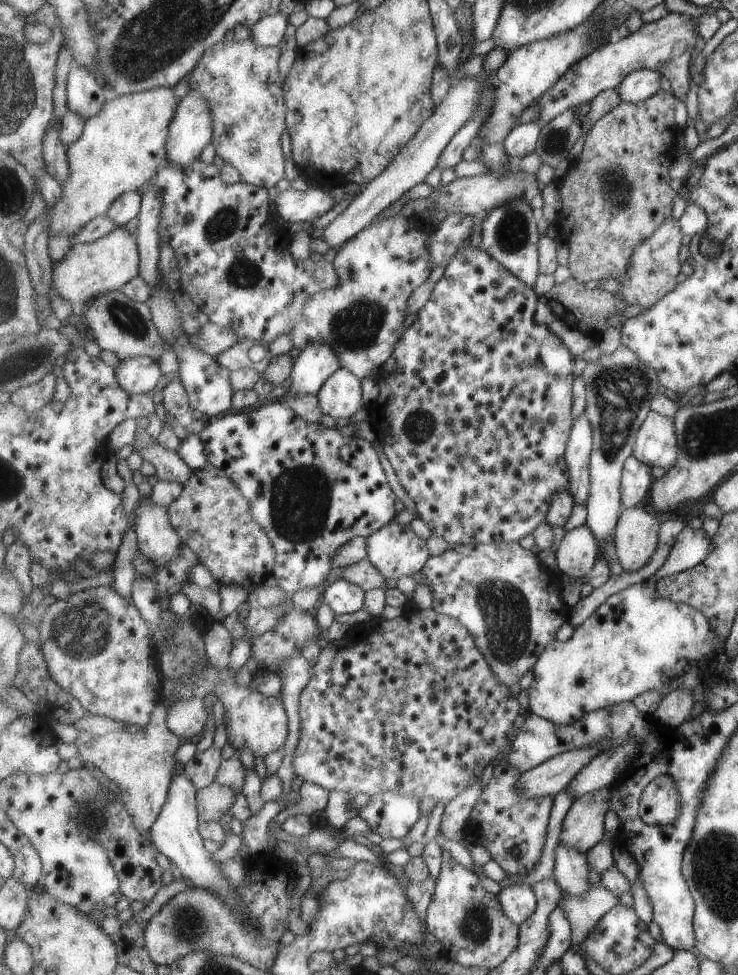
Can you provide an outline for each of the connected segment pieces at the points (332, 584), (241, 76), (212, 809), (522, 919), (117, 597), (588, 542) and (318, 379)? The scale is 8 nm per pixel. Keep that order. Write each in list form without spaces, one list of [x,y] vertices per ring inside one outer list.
[[[335,575],[323,588],[322,599],[335,615],[353,614],[365,607],[366,591]]]
[[[252,37],[247,40],[232,42],[229,38],[221,40],[215,48],[207,50],[199,64],[189,73],[189,90],[197,90],[211,108],[213,116],[212,143],[216,154],[222,160],[241,174],[241,181],[245,184],[275,188],[285,176],[285,154],[283,154],[283,132],[287,129],[286,98],[284,83],[286,80],[279,74],[279,60],[281,60],[280,46],[259,46]]]
[[[217,782],[198,790],[197,802],[199,802],[200,822],[220,822],[227,810],[235,804],[237,791],[231,786],[221,786]]]
[[[515,884],[502,890],[498,895],[505,915],[511,922],[523,925],[537,912],[538,897],[533,887],[527,884]]]
[[[112,585],[110,586],[99,586],[97,588],[88,588],[76,593],[71,593],[64,600],[56,600],[42,616],[43,622],[41,622],[41,640],[45,640],[43,644],[43,652],[45,659],[48,663],[49,671],[51,676],[55,678],[67,690],[71,692],[73,696],[81,700],[83,707],[92,714],[104,715],[120,722],[127,722],[129,725],[137,725],[141,728],[146,728],[147,724],[151,721],[151,714],[155,710],[155,704],[159,700],[164,699],[163,696],[163,674],[158,665],[157,648],[151,646],[151,636],[149,636],[149,624],[141,616],[139,608],[133,604],[134,597],[132,600],[123,598]]]
[[[584,524],[566,532],[555,554],[560,573],[583,578],[599,561],[600,546],[591,528]]]
[[[313,342],[296,358],[288,394],[318,395],[329,378],[342,368],[339,356],[325,342]]]

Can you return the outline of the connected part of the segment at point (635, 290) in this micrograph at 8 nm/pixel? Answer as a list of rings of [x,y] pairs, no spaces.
[[[675,218],[665,220],[665,224],[659,226],[659,230],[655,230],[655,234],[651,238],[647,238],[647,242],[643,242],[641,246],[637,246],[639,250],[635,250],[635,256],[631,258],[631,266],[627,268],[627,272],[623,276],[619,276],[618,282],[621,283],[621,300],[625,300],[629,305],[638,304],[643,307],[651,307],[667,297],[667,294],[675,291],[679,282],[677,282],[677,274],[681,272],[681,246],[683,246],[683,232],[681,232],[681,224]]]

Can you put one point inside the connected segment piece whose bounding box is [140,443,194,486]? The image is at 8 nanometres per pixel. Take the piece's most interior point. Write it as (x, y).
(170, 467)

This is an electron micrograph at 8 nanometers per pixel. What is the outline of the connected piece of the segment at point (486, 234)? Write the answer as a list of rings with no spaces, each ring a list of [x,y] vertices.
[[[515,198],[489,210],[482,222],[482,248],[529,286],[535,285],[540,274],[539,242],[543,236],[537,230],[538,214],[529,206],[529,198]]]

